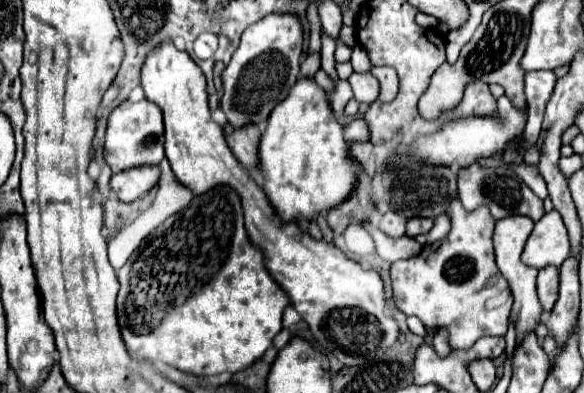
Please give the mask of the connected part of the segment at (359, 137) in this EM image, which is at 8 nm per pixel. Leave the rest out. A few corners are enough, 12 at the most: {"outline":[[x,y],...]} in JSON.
{"outline":[[354,119],[346,127],[346,143],[362,143],[370,139],[364,119]]}

